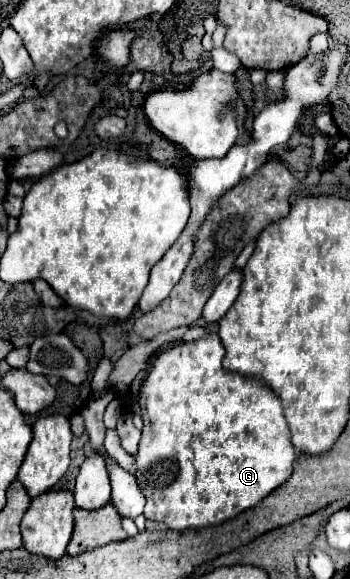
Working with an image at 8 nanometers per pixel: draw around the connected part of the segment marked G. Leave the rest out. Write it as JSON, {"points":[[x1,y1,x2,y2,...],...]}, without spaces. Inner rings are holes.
{"points":[[216,332,194,342,176,344,156,356,140,390,144,428,136,454,136,478,146,496,144,516,164,522,172,530,212,526,234,518,284,484,294,468,296,450,290,442,280,400,258,380,226,372,222,358,224,346]]}

